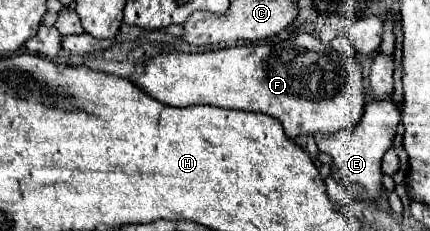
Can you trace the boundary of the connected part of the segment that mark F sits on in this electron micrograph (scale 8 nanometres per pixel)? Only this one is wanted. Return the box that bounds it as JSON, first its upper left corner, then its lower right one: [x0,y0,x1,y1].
[135,33,365,139]

